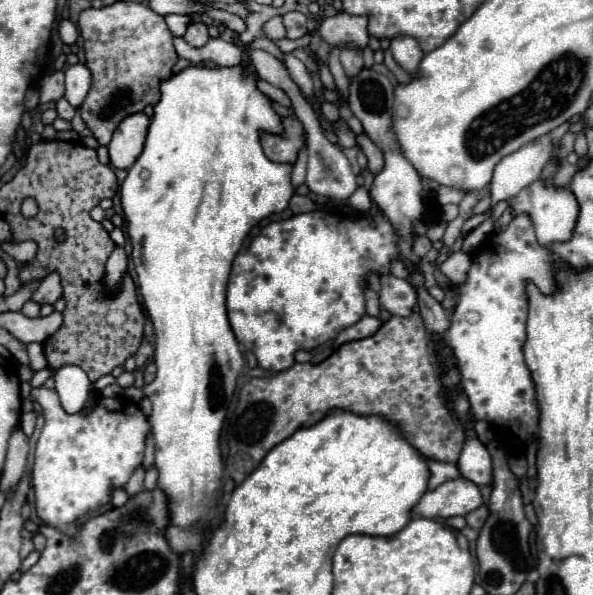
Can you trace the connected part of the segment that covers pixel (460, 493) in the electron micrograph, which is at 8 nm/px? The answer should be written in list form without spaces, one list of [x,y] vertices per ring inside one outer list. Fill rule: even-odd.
[[[452,479],[436,487],[434,491],[426,491],[420,501],[414,505],[412,513],[416,517],[454,517],[466,515],[482,505],[482,495],[478,485],[468,479]]]

